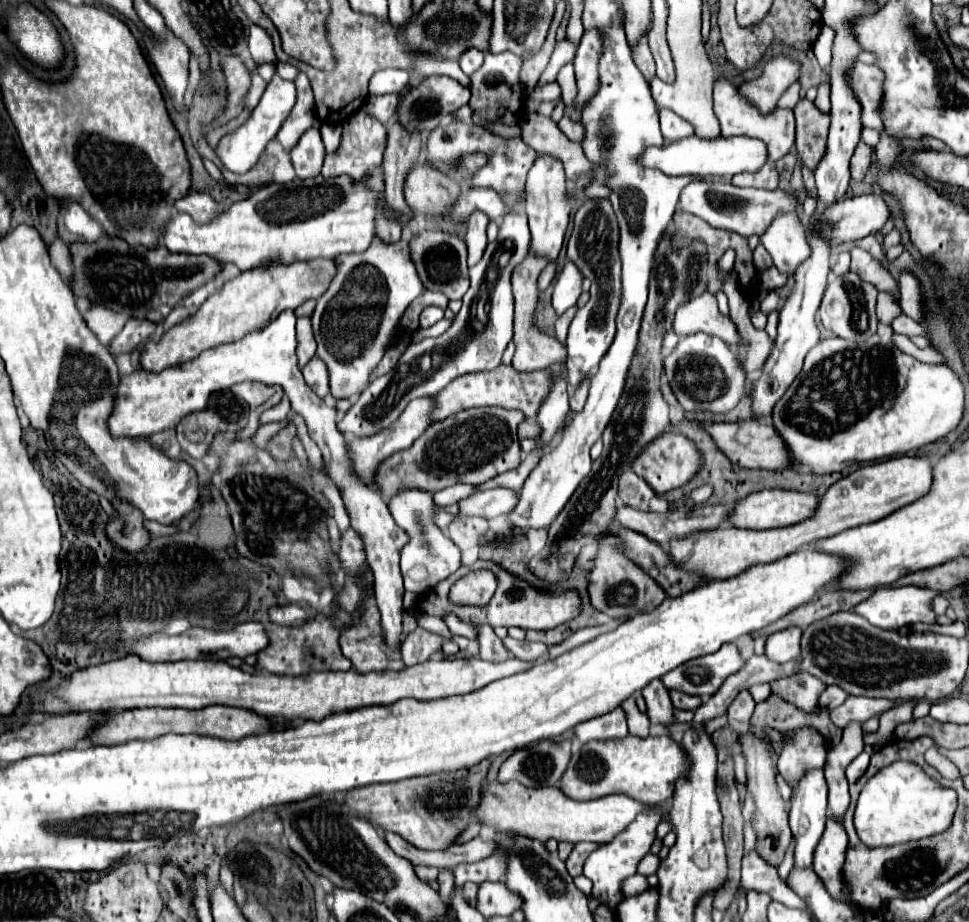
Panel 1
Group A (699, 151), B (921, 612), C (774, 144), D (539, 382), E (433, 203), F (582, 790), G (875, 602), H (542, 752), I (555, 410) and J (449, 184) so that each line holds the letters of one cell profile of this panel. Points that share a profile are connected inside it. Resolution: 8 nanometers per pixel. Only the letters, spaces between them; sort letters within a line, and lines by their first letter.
A
B G
C
D
E J
F
H
I

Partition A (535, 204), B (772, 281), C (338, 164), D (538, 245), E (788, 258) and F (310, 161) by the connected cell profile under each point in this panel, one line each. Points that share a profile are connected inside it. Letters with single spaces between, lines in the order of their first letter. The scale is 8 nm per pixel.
A D
B
C
E
F

